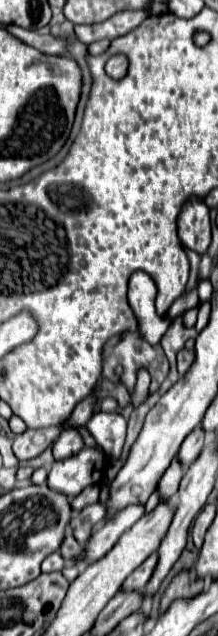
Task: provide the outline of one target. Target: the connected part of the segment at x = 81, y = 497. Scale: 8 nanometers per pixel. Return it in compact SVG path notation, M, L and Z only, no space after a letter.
M89 485L89 487L85 487L73 501L71 501L71 505L73 505L73 509L77 509L77 511L81 511L83 507L87 507L87 505L93 505L93 503L99 503L99 485Z

